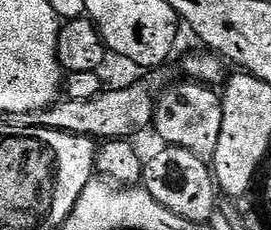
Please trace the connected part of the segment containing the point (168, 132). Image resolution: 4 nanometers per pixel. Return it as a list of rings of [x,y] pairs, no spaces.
[[[183,81],[181,85],[169,88],[158,98],[157,107],[154,111],[153,128],[168,143],[168,146],[185,148],[195,153],[200,159],[212,160],[215,148],[219,143],[219,134],[222,129],[223,113],[221,95],[214,88],[206,84],[199,84],[192,81]]]

